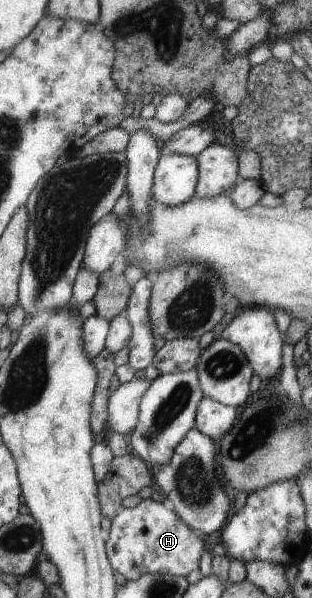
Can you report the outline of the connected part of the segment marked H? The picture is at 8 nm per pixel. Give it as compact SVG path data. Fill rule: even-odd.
M147 498L135 507L121 508L111 519L105 554L112 569L130 581L144 573L186 576L198 568L200 555L206 547L201 534L180 521L164 501L156 502Z

